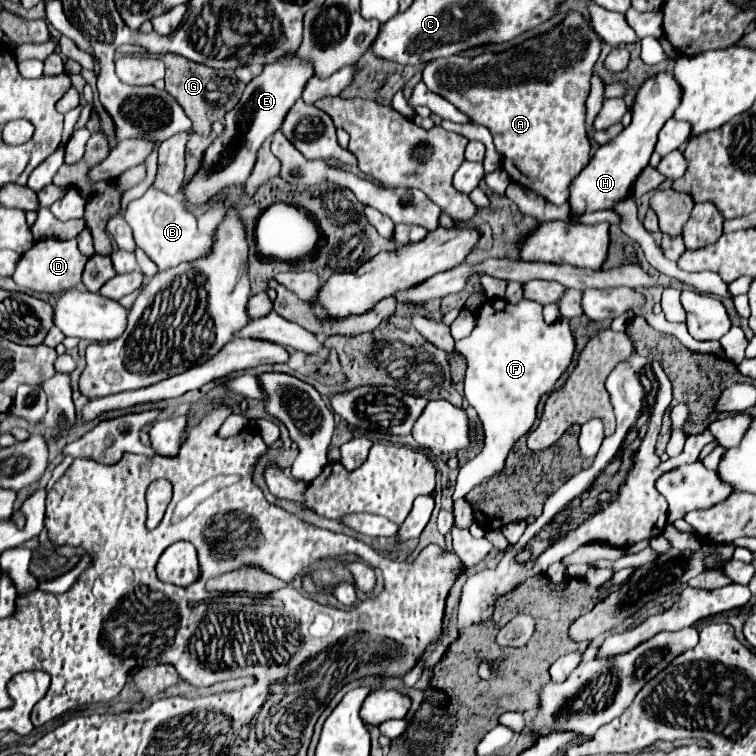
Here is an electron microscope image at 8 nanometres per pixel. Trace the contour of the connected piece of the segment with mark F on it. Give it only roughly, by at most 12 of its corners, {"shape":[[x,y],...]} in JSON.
{"shape":[[487,300],[455,344],[485,446],[453,501],[503,470],[571,362],[567,320]]}

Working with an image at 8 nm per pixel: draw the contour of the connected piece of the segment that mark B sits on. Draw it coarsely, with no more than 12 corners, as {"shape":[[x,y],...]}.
{"shape":[[149,188],[123,218],[159,270],[209,252],[175,196]]}

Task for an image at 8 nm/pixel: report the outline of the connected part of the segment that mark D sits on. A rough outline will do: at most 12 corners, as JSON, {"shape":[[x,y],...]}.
{"shape":[[49,238],[13,272],[21,290],[63,292],[87,262],[77,240]]}

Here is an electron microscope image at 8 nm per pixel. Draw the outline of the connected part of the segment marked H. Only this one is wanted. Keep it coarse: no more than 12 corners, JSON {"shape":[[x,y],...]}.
{"shape":[[671,72],[635,88],[631,124],[571,184],[573,214],[609,210],[649,164],[681,86]]}

